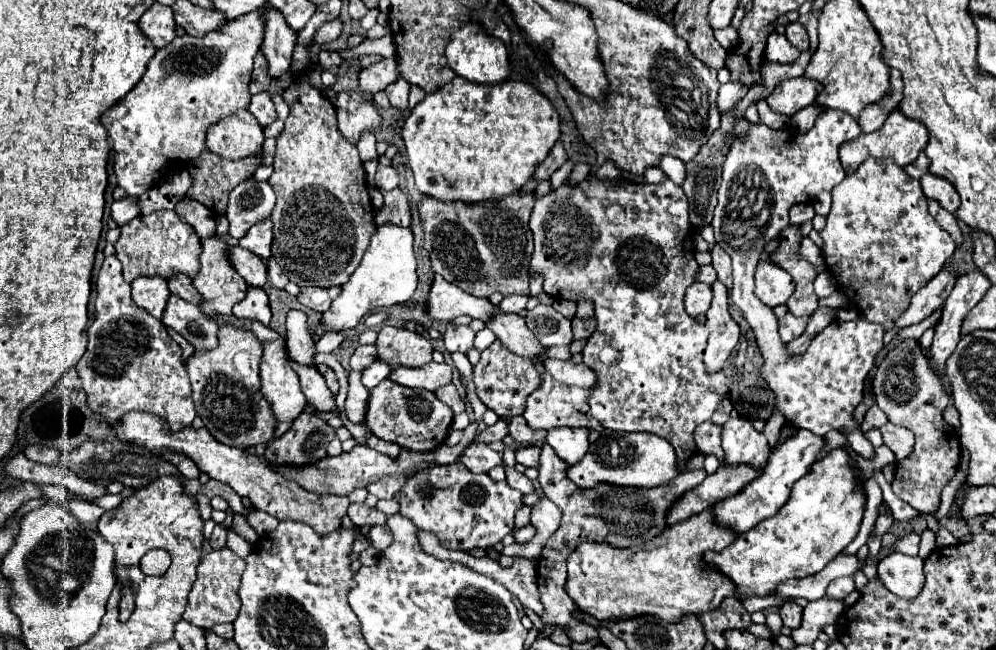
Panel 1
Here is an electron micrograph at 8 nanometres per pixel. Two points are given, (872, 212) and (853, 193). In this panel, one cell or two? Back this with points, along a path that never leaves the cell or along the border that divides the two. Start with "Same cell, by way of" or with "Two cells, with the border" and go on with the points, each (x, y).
Same cell, by way of (871, 209)

